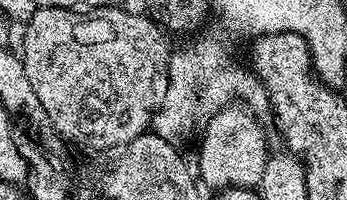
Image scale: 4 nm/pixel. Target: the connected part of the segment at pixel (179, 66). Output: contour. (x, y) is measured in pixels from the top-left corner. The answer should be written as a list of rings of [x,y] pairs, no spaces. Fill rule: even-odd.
[[[197,39],[182,51],[174,50],[169,56],[167,97],[163,97],[163,105],[153,112],[152,134],[177,145],[181,138],[188,137],[197,123],[204,124],[220,107],[230,106],[234,101],[264,108],[267,103],[265,88],[258,83],[252,70],[242,67],[217,39]]]

